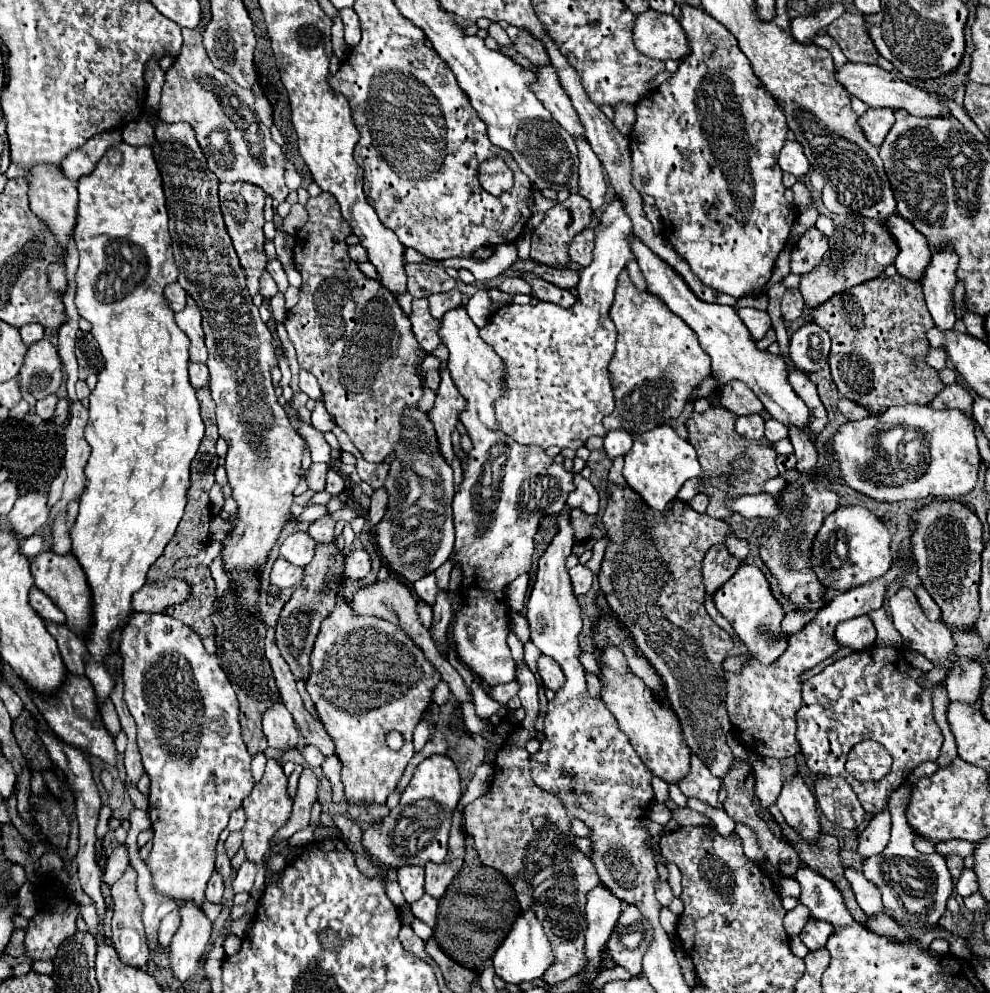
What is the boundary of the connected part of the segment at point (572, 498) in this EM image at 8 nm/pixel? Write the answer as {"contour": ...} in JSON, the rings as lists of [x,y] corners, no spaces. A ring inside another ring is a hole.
{"contour":[[[575,475],[575,491],[569,495],[567,499],[567,507],[577,507],[587,515],[595,515],[599,511],[599,493],[597,489],[583,477],[583,475]]]}

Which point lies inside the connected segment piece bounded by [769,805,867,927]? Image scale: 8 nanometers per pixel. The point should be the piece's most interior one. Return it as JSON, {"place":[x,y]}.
{"place":[823,856]}

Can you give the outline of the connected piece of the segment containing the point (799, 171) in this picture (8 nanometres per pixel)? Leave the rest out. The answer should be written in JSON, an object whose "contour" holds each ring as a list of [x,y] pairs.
{"contour":[[[785,141],[783,149],[779,151],[779,167],[795,177],[803,177],[809,171],[807,157],[803,153],[803,147],[799,147],[797,141]]]}

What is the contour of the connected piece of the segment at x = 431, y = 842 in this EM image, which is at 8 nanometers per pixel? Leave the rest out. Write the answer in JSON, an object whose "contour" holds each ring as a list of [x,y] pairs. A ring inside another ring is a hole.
{"contour":[[[431,755],[415,769],[411,783],[399,799],[399,805],[393,807],[385,819],[371,825],[363,837],[393,837],[395,869],[403,865],[425,865],[427,861],[443,863],[447,855],[451,811],[457,807],[459,799],[461,781],[453,761],[447,755]]]}

